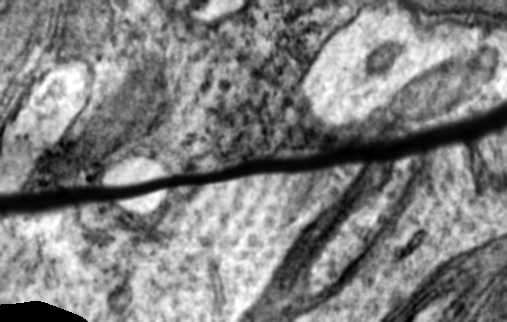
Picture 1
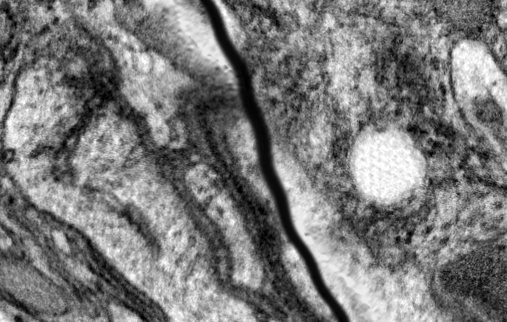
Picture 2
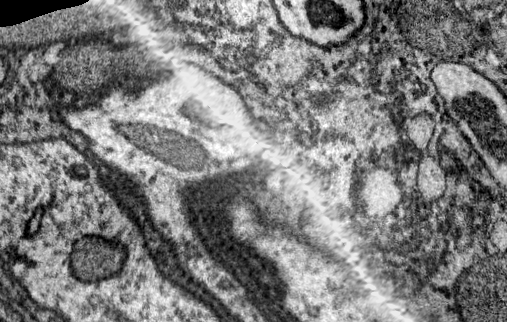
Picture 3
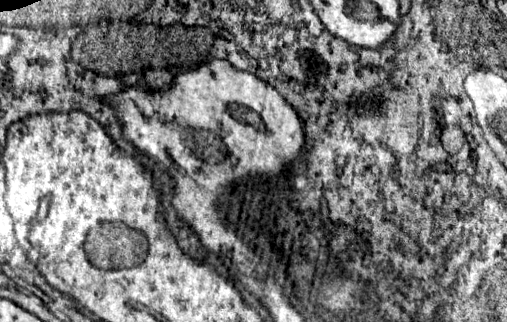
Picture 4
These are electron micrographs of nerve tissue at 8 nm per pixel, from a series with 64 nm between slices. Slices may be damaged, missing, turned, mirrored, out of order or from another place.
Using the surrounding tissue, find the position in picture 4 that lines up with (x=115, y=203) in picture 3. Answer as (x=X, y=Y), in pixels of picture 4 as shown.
(x=130, y=194)

